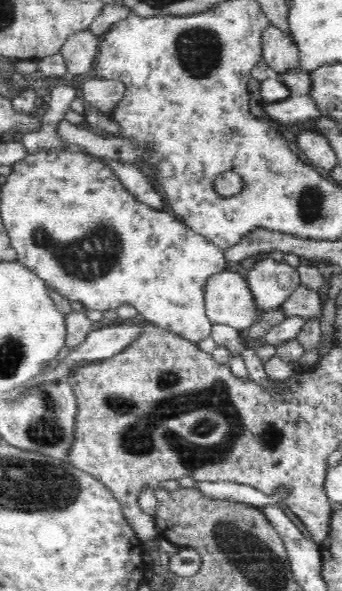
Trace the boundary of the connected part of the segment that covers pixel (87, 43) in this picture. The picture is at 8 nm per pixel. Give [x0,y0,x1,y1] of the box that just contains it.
[61,30,100,75]

